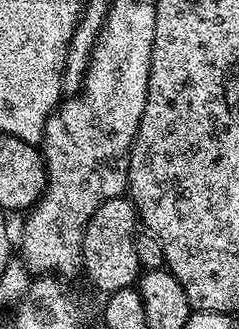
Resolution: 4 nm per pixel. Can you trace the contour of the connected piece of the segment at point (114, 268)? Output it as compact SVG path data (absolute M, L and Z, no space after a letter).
M119 196L113 200L107 200L102 206L98 206L98 210L92 215L84 231L84 258L82 261L83 275L88 275L89 282L98 291L104 292L103 294L111 294L123 288L131 288L137 283L142 272L138 250L136 249L137 237L138 213L136 205L132 203L131 199Z

